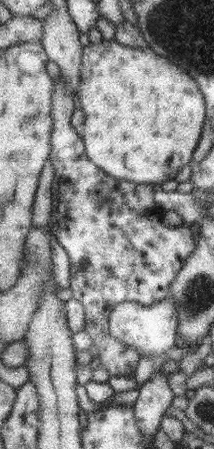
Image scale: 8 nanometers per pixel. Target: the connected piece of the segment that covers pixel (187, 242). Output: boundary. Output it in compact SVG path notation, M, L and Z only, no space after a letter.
M58 76L52 86L52 131L50 132L50 153L48 160L53 165L50 197L52 199L52 235L69 258L69 290L74 300L84 308L84 330L90 336L92 346L97 349L99 369L111 377L130 376L135 371L139 355L134 347L126 347L110 337L109 312L118 304L132 301L148 307L163 301L168 294L172 279L184 266L194 250L194 239L188 225L168 227L162 223L164 210L153 200L151 184L135 184L116 180L98 169L84 153L80 134L70 125L70 118L77 105L77 95Z

